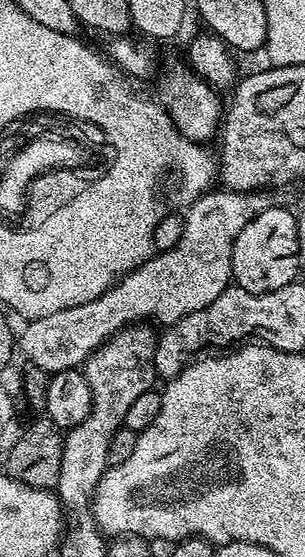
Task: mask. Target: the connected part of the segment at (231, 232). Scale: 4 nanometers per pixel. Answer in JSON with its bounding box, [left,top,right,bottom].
[18,187,289,374]

